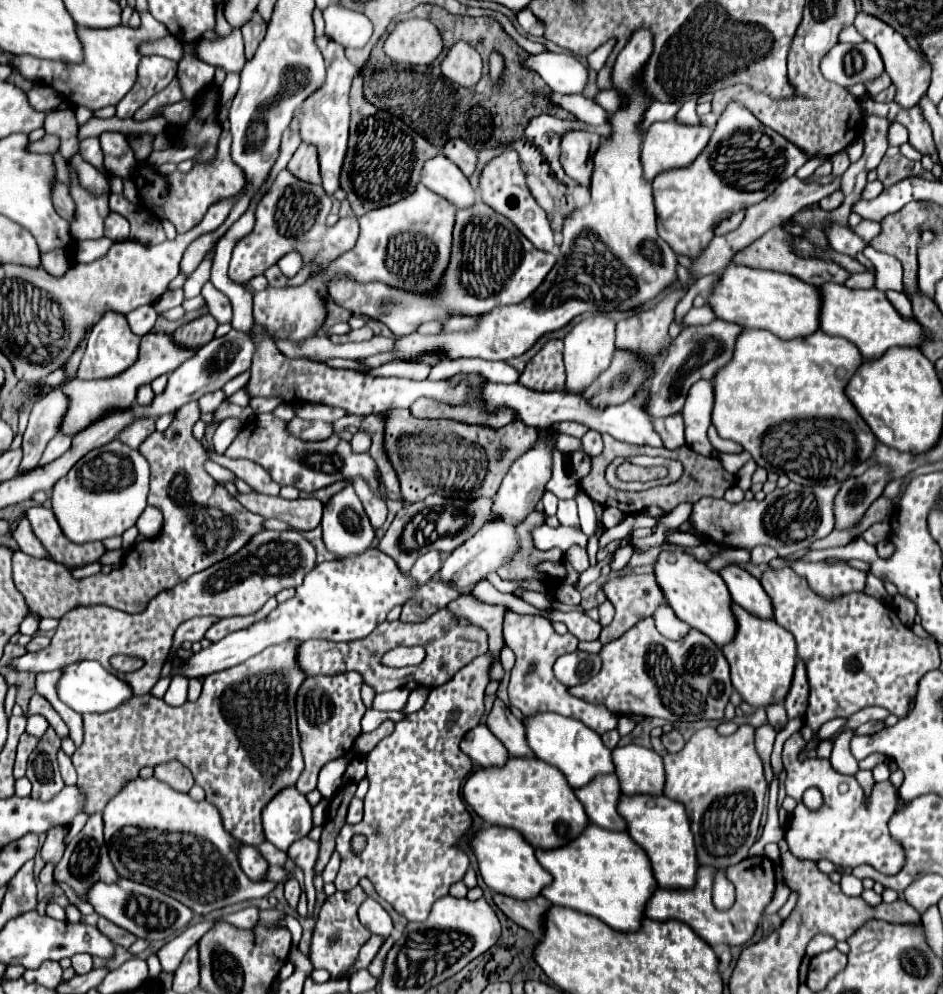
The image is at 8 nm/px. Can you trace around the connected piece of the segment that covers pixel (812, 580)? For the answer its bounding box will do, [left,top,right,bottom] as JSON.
[791,562,865,598]

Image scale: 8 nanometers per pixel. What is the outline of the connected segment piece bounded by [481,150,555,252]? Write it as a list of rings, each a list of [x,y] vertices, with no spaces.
[[[515,150],[503,152],[501,156],[493,158],[485,166],[485,170],[481,174],[481,198],[483,198],[483,202],[487,206],[491,206],[493,210],[497,210],[505,218],[509,218],[521,230],[521,234],[527,236],[527,240],[535,248],[545,250],[545,252],[551,252],[555,248],[555,232],[553,232],[553,228],[549,224],[547,212],[533,198],[533,194],[531,194],[531,190],[527,186],[525,174],[519,168],[519,156],[517,156]]]

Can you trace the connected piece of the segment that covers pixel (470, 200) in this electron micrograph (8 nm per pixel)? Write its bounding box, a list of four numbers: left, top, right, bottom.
[421,154,479,210]

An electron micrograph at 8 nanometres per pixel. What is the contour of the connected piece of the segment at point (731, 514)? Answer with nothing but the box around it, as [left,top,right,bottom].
[689,482,839,556]

